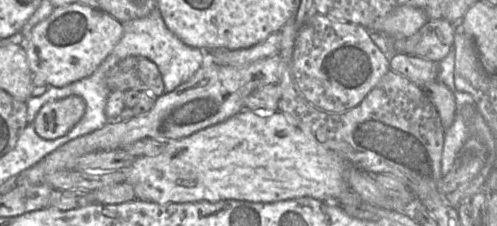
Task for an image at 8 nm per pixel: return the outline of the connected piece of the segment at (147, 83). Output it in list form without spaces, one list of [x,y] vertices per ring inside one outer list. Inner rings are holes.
[[[128,56],[120,60],[107,72],[106,83],[111,92],[135,89],[155,97],[165,93],[157,65],[143,56]]]

